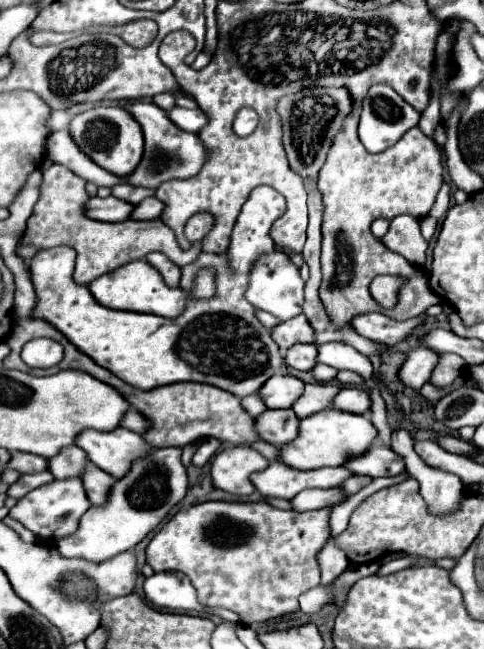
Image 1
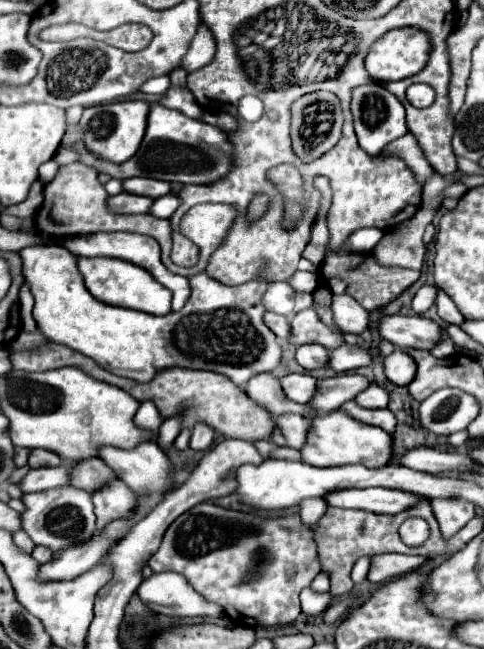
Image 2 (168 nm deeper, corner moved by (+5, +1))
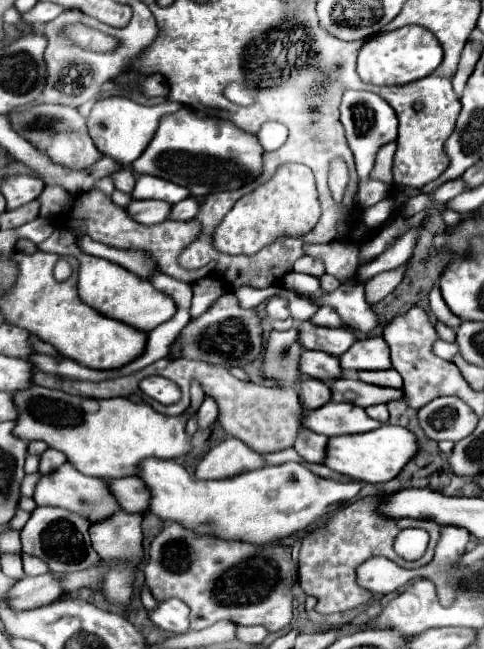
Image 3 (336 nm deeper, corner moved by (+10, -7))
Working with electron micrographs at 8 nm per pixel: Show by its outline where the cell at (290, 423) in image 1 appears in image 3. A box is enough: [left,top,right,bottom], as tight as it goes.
[295,430,327,464]

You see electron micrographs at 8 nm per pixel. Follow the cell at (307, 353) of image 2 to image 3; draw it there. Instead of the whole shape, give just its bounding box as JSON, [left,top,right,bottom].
[299,350,343,382]

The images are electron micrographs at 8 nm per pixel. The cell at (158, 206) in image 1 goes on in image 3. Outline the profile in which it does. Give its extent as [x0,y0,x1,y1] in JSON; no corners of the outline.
[171,196,201,220]

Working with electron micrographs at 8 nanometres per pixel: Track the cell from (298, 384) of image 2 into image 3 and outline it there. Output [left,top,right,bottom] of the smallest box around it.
[299,378,331,410]

